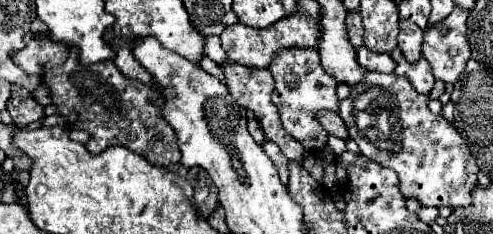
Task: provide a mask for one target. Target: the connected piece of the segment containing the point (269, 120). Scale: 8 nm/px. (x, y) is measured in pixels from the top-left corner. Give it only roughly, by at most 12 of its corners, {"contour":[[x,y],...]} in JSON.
{"contour":[[220,63],[234,101],[252,109],[266,135],[292,161],[306,149],[286,135],[272,103],[270,71]]}

